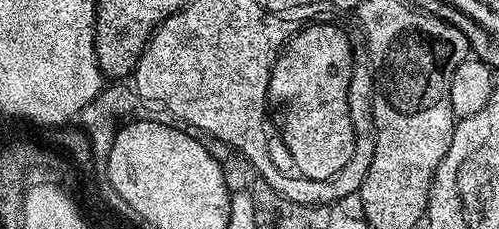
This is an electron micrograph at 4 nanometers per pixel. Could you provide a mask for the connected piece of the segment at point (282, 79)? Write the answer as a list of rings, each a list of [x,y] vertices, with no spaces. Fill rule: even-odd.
[[[316,23],[299,31],[285,43],[271,69],[268,109],[295,172],[303,179],[324,180],[349,161],[358,134],[350,109],[352,43],[330,23]]]

